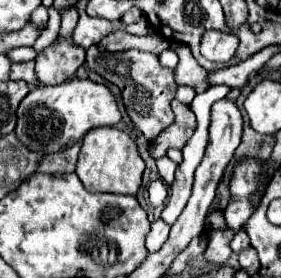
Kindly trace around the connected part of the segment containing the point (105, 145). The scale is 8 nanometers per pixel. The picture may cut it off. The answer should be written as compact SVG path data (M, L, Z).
M93 128L83 136L81 152L77 160L77 176L89 192L113 192L113 194L137 194L145 162L137 152L137 144L131 136L119 128Z

